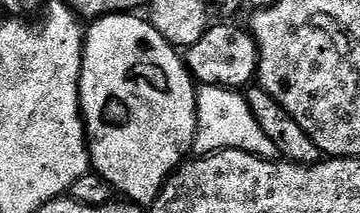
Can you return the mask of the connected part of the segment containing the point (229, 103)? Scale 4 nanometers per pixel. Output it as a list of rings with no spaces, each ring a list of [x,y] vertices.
[[[202,87],[197,94],[197,138],[195,148],[198,153],[212,154],[239,150],[259,156],[262,160],[277,160],[278,155],[271,138],[263,134],[255,114],[251,114],[248,99],[240,91],[231,88]]]

